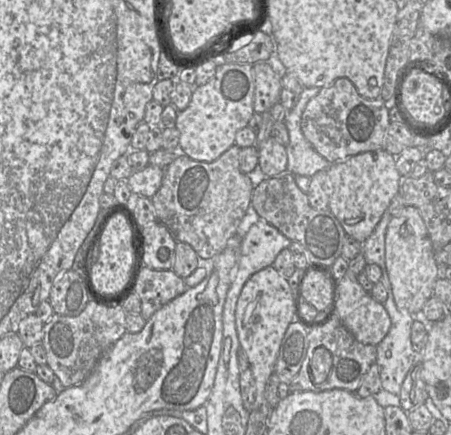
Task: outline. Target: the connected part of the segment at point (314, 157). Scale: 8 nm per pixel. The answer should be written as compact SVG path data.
M317 87L304 88L297 104L288 110L283 122L289 135L289 142L286 145L287 172L293 175L312 177L318 171L327 170L331 165L314 149L301 130L302 113L308 102L318 94L320 89Z

